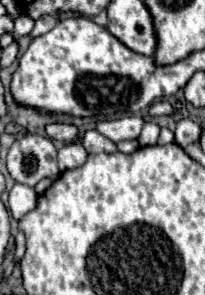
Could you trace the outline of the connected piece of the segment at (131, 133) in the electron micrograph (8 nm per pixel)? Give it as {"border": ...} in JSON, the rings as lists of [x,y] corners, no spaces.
{"border":[[[134,114],[134,116],[126,116],[126,118],[118,118],[118,120],[98,122],[98,132],[118,144],[122,140],[138,140],[142,126],[144,126],[142,116]]]}

